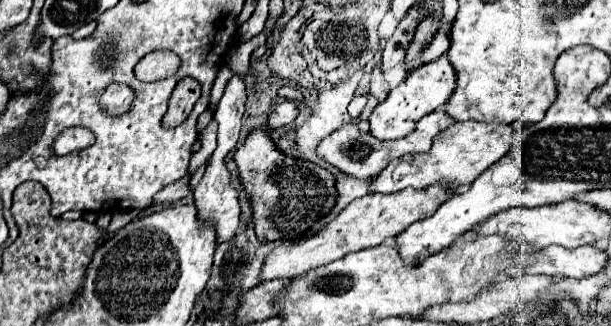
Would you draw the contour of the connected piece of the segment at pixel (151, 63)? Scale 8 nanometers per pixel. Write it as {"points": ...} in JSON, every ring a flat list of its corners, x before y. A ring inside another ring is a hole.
{"points":[[154,51,135,66,135,75,141,81,152,82,173,76,172,69,177,70,179,65,179,57,172,55,172,51]]}

